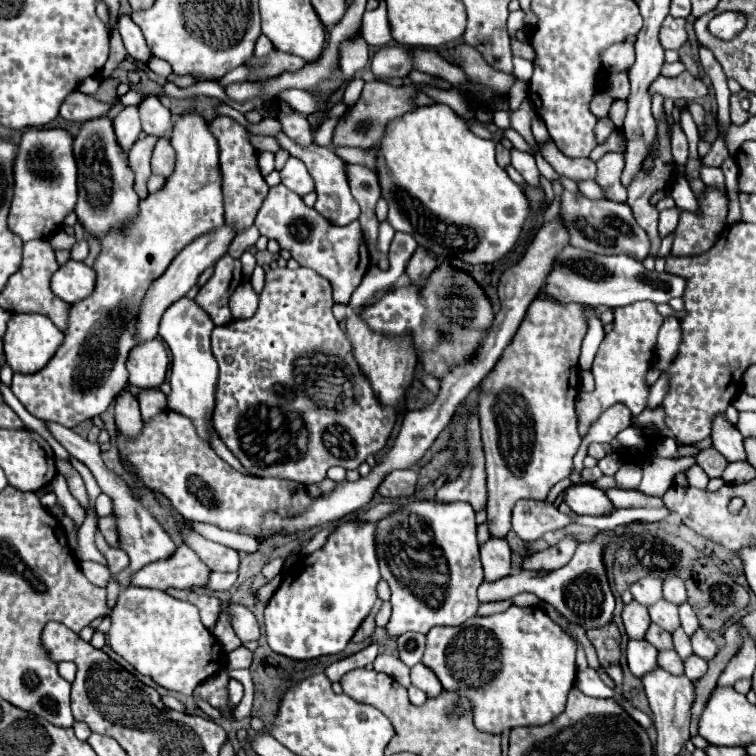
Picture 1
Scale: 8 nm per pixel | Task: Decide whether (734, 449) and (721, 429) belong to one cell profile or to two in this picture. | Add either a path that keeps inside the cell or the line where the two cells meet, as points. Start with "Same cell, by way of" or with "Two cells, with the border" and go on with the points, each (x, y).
Same cell, by way of (730, 441)

